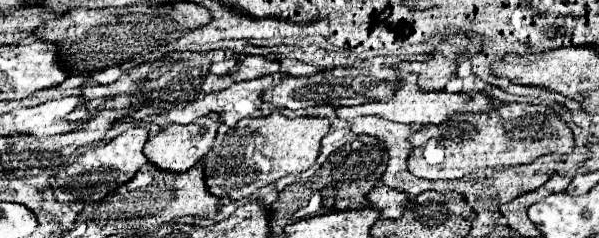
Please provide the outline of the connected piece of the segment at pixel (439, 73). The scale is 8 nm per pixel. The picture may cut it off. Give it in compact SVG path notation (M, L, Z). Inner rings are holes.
M445 60L445 62L431 62L425 68L425 72L417 74L419 90L423 90L423 92L443 90L443 86L447 84L447 80L451 76L451 66L453 66L453 62L449 62L449 60Z

